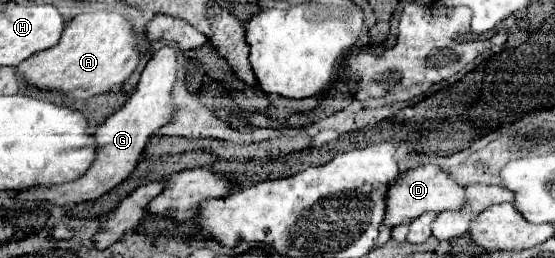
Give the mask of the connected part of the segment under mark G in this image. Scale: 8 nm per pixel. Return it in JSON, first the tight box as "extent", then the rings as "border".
{"extent":[22,45,178,207],"border":[[[166,45],[160,51],[154,53],[154,57],[148,61],[148,65],[142,71],[142,77],[138,81],[136,91],[130,95],[130,99],[124,103],[120,111],[116,111],[112,117],[108,117],[94,133],[98,141],[98,153],[94,165],[76,181],[62,183],[62,185],[50,185],[42,189],[28,189],[22,191],[22,199],[46,199],[60,207],[66,207],[70,203],[82,203],[102,197],[104,193],[112,191],[116,185],[120,185],[138,165],[140,157],[144,155],[144,147],[150,141],[150,137],[164,127],[174,117],[174,103],[172,103],[172,87],[178,81],[178,61],[176,61],[176,47]]]}

